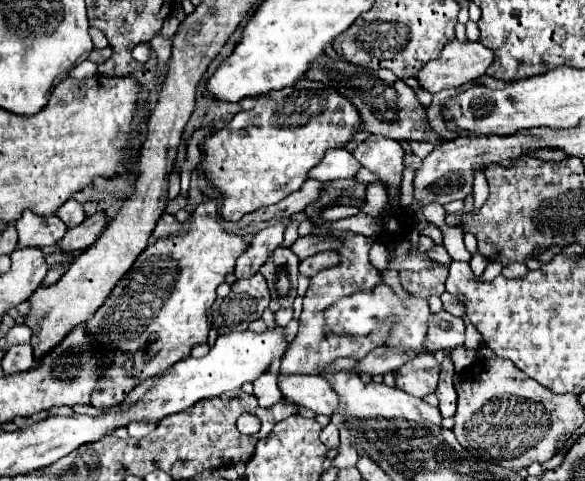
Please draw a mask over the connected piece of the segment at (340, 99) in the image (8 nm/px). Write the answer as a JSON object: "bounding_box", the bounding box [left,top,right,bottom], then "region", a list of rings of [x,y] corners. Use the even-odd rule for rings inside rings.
{"bounding_box":[203,79,361,221],"region":[[[301,79],[287,89],[255,97],[253,109],[237,113],[203,143],[203,169],[223,195],[221,215],[237,221],[259,207],[285,199],[309,179],[309,171],[321,163],[327,149],[345,147],[361,125],[351,99],[337,89],[323,89],[319,81]]]}

